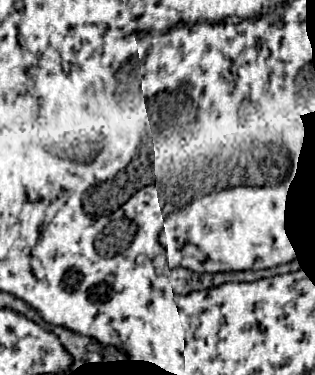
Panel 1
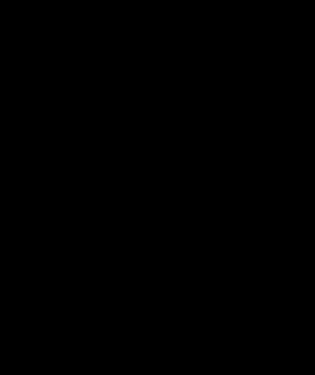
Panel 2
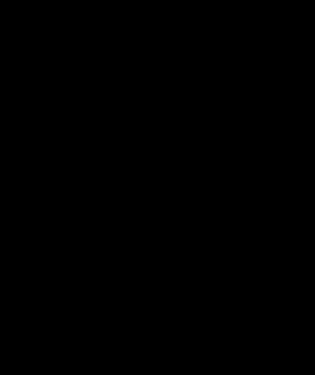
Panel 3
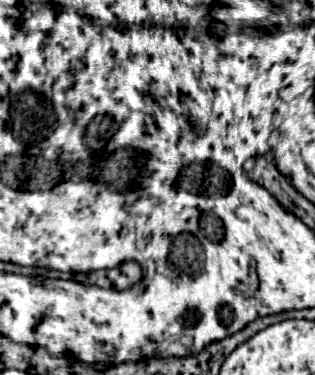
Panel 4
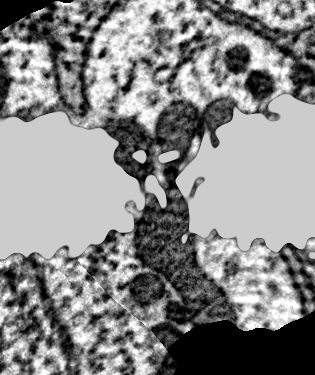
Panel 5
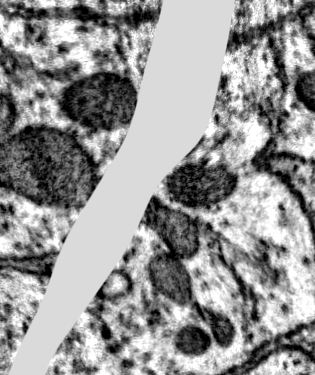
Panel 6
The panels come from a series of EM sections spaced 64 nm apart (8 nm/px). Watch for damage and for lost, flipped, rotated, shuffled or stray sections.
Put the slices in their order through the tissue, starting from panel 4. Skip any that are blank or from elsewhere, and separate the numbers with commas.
4, 5, 6, 1

